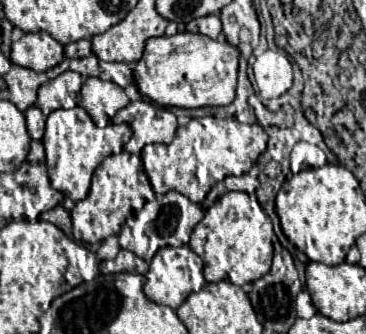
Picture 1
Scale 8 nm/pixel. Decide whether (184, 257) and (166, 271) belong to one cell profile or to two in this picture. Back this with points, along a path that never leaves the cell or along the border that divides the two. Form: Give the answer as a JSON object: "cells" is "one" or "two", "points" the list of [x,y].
{"cells":"one","points":[[173,264]]}

